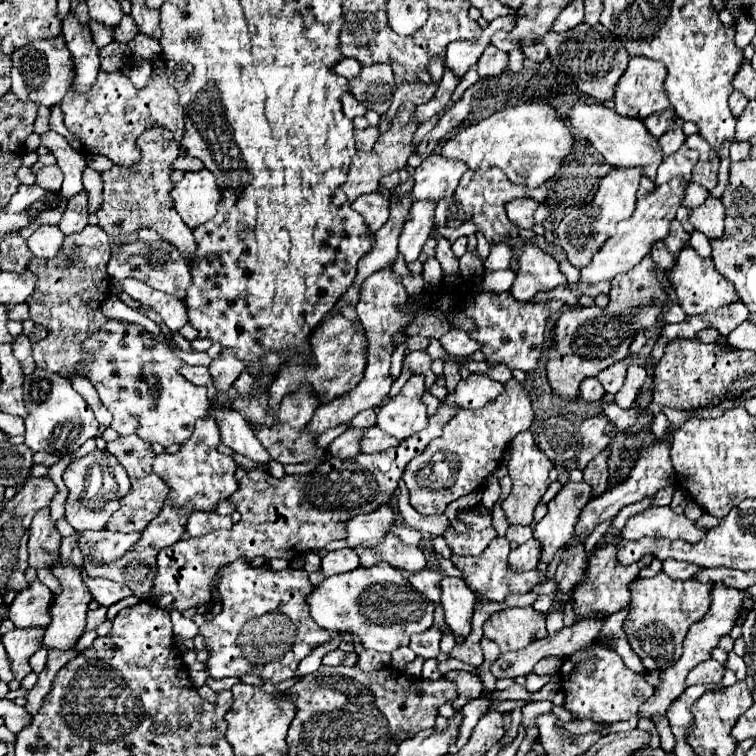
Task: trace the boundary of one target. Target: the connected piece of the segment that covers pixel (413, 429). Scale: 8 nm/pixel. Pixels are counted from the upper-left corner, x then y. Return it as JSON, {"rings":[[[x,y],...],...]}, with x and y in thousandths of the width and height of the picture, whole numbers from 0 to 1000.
{"rings":[[[545,497],[532,516],[500,545],[497,563],[511,569],[516,577],[534,582],[566,563],[566,548],[558,534],[561,503]]]}

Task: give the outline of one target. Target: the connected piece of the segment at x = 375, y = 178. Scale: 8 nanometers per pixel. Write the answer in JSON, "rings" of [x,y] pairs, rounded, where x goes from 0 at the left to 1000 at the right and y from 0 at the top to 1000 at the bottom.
{"rings":[[[524,156],[519,159],[516,164],[516,172],[513,175],[505,175],[503,183],[497,185],[495,196],[489,201],[471,201],[466,217],[463,217],[463,225],[460,225],[460,238],[450,246],[452,254],[460,259],[463,267],[468,267],[474,259],[479,257],[487,257],[487,254],[495,254],[500,249],[500,241],[505,233],[521,228],[521,225],[529,225],[537,220],[537,212],[542,209],[542,204],[548,201],[548,193],[545,193],[545,177],[548,172],[553,169],[550,161],[542,161],[537,167],[532,167]]]}

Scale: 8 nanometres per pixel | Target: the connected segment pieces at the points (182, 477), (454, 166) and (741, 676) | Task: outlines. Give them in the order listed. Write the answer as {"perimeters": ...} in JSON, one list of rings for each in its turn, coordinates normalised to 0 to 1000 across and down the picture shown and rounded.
{"perimeters":[[[[275,545],[272,553],[259,556],[257,574],[251,582],[230,601],[209,601],[204,608],[204,624],[222,640],[225,653],[217,661],[217,672],[212,680],[196,693],[196,698],[188,704],[185,714],[167,730],[159,741],[148,746],[119,746],[111,743],[111,751],[119,765],[146,765],[151,770],[167,772],[180,791],[196,791],[201,780],[201,767],[206,757],[206,735],[214,725],[233,720],[238,709],[246,701],[246,690],[257,675],[283,675],[288,661],[296,661],[315,646],[315,638],[310,632],[312,614],[307,603],[291,601],[286,593],[291,587],[291,563],[288,556]]],[[[566,206],[548,225],[548,249],[542,257],[548,265],[569,265],[569,267],[593,262],[601,257],[614,228],[616,228],[616,217],[606,212]]],[[[970,861],[963,864],[962,876],[958,884],[968,886],[972,890],[975,899],[985,899],[988,886],[987,878],[983,870],[972,865]]]]}

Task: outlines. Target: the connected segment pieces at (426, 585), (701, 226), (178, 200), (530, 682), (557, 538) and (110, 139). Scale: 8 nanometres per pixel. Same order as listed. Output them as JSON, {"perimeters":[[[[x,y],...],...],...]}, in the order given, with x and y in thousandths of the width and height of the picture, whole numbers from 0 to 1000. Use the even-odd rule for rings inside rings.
{"perimeters":[[[[558,754],[553,759],[545,759],[540,767],[553,783],[558,783],[574,799],[579,799],[582,796],[582,767],[585,767],[585,762],[587,759],[579,754]]],[[[937,259],[931,270],[915,275],[913,294],[921,304],[931,307],[937,315],[950,315],[958,307],[958,280],[960,275],[955,270],[955,262]]],[[[272,222],[265,228],[246,228],[243,238],[230,246],[228,265],[230,278],[241,286],[243,296],[254,304],[262,302],[286,286],[291,254],[283,230],[278,230]]],[[[701,889],[698,894],[696,894],[696,905],[693,905],[693,910],[698,913],[698,915],[712,915],[722,902],[728,902],[728,899],[738,899],[735,894],[709,894],[706,889]]],[[[751,638],[741,646],[741,651],[725,664],[725,677],[717,688],[709,690],[706,712],[717,712],[717,746],[712,751],[722,751],[728,735],[749,720],[757,709],[759,693],[765,690],[765,677],[770,677],[770,667],[780,659],[780,643],[775,638]]],[[[209,79],[204,95],[209,95],[209,106],[204,101],[196,106],[196,111],[183,119],[177,111],[159,95],[148,98],[130,98],[130,106],[114,127],[93,127],[82,132],[79,143],[85,148],[85,164],[90,167],[93,175],[98,175],[106,185],[114,201],[127,201],[143,206],[153,217],[172,220],[183,214],[183,196],[180,196],[180,183],[185,175],[198,169],[201,164],[212,164],[222,172],[230,175],[230,183],[238,185],[243,177],[243,146],[235,138],[230,116],[225,116],[220,101],[217,101],[217,85]]]]}

